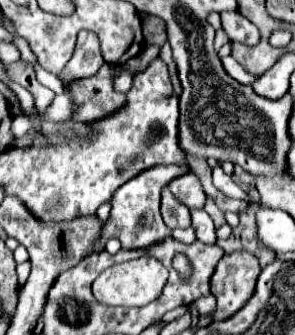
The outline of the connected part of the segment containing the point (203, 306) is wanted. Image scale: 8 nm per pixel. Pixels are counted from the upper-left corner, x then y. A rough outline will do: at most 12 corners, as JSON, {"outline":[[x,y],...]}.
{"outline":[[212,294],[194,302],[198,318],[216,310]]}

